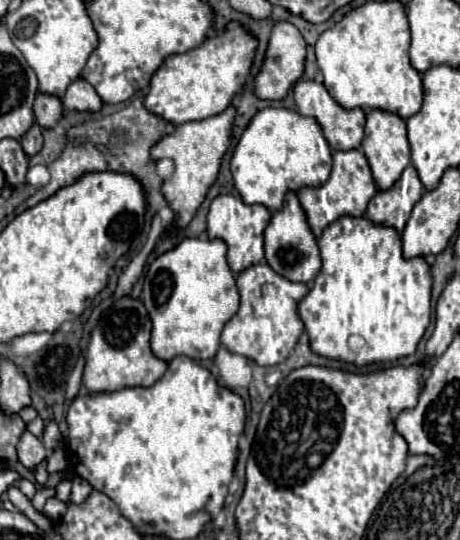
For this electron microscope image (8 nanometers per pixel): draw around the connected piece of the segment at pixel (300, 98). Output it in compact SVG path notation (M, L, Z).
M299 80L293 86L293 94L295 94L297 112L303 114L303 116L313 116L321 124L323 134L325 134L325 138L327 138L327 142L329 142L329 146L333 150L339 150L339 148L359 148L361 146L363 128L365 128L365 112L361 108L347 110L347 108L339 106L331 98L327 88L321 82L315 82L315 80Z

